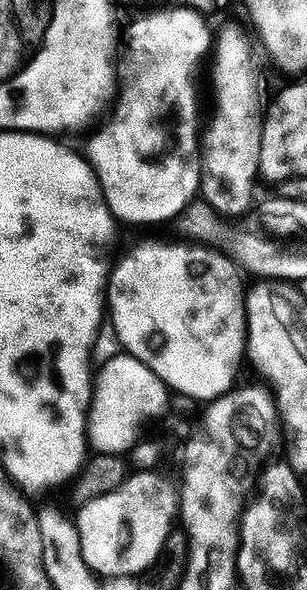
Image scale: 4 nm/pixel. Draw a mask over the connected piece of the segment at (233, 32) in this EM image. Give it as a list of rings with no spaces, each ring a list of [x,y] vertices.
[[[235,24],[218,29],[213,40],[211,84],[215,87],[215,113],[211,112],[201,132],[201,196],[227,217],[242,217],[251,204],[251,191],[259,176],[265,96],[255,77],[251,44]]]

